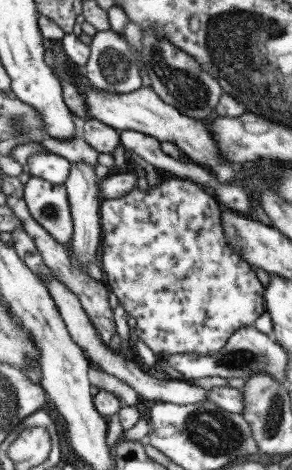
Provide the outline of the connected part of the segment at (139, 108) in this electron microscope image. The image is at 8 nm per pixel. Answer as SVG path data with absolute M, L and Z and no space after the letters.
M77 64L74 65L74 81L80 91L85 94L85 102L89 104L89 116L97 119L116 129L120 132L138 131L145 135L150 135L155 139L162 141L171 141L177 145L181 153L187 161L193 161L196 164L208 167L219 182L233 181L233 179L241 179L245 175L245 169L236 170L233 167L233 162L224 159L222 151L212 138L210 124L207 119L191 118L181 114L175 107L164 103L156 94L155 90L141 87L129 93L108 93L108 91L99 91L90 82L90 79L85 75L84 69Z

